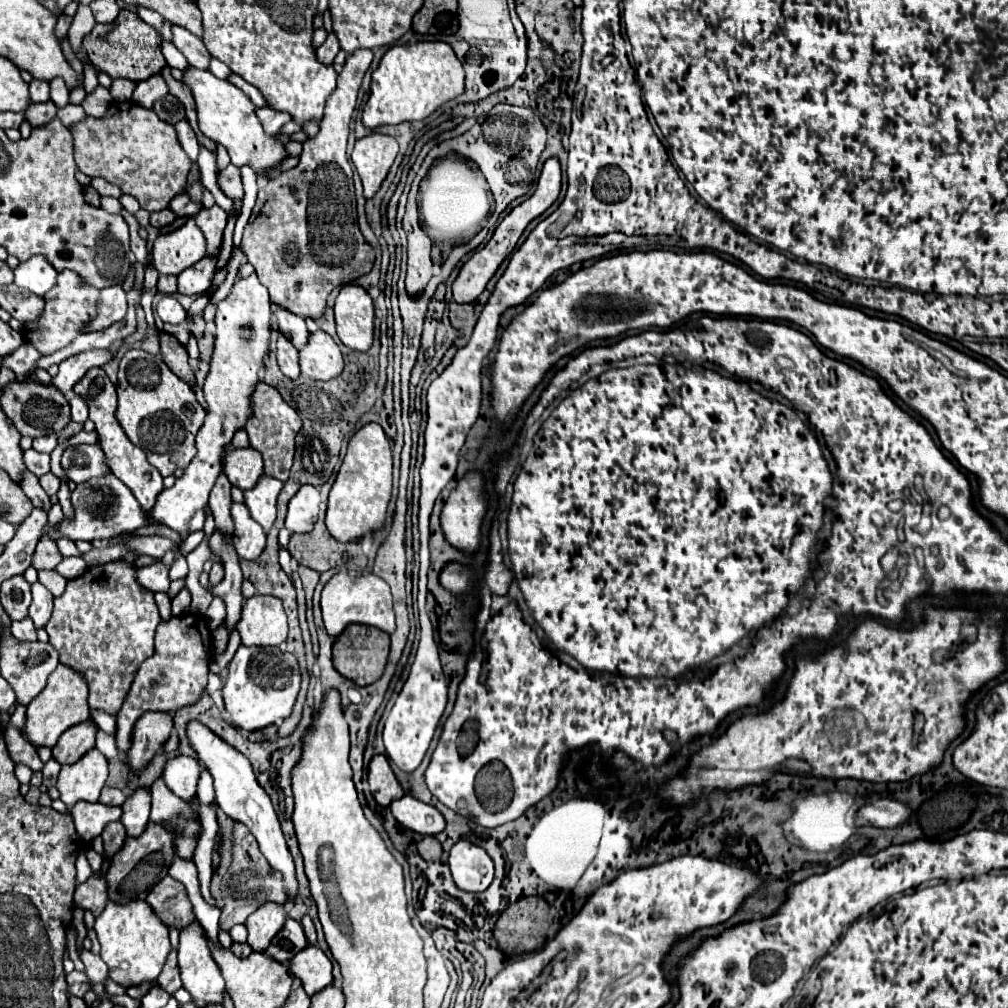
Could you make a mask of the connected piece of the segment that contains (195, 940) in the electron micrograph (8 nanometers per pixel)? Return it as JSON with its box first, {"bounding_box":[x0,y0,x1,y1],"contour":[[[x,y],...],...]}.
{"bounding_box":[178,921,224,1007],"contour":[[[198,921],[180,931],[178,965],[182,983],[200,1007],[206,1003],[222,1003],[224,991],[224,979],[206,941],[206,933]]]}

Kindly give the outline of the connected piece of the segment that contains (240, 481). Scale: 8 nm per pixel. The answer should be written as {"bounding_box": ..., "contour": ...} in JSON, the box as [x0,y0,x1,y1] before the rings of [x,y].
{"bounding_box":[224,447,264,491],"contour":[[[254,447],[230,449],[230,453],[226,453],[224,463],[226,463],[226,475],[230,483],[240,487],[242,491],[252,489],[256,481],[264,475],[262,453],[256,451]]]}

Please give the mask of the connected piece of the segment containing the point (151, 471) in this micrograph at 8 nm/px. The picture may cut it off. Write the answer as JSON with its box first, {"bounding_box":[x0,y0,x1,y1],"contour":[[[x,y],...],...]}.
{"bounding_box":[74,367,162,509],"contour":[[[94,367],[90,369],[76,385],[74,385],[74,393],[78,397],[82,397],[88,403],[90,409],[90,419],[96,425],[96,433],[98,433],[98,445],[106,455],[106,463],[110,467],[110,471],[124,483],[130,487],[130,491],[134,493],[134,497],[138,499],[138,503],[142,505],[142,509],[150,509],[150,505],[154,505],[154,497],[162,491],[162,475],[146,461],[146,455],[142,453],[142,449],[134,443],[130,443],[126,439],[124,429],[118,425],[116,419],[116,409],[118,409],[118,401],[116,401],[116,385],[108,379],[108,375],[104,373],[102,367]]]}

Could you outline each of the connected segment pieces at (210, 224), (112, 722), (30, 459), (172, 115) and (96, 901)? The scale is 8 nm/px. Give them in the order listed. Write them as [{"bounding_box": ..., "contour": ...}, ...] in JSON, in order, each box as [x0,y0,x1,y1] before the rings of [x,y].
[{"bounding_box":[194,205,228,255],"contour":[[[212,205],[210,209],[200,209],[194,215],[194,219],[196,219],[196,225],[206,233],[206,239],[208,239],[206,255],[214,255],[222,243],[222,231],[228,221],[226,211],[218,205]]]},{"bounding_box":[90,711,116,735],"contour":[[[92,711],[90,715],[92,715],[92,719],[98,723],[98,727],[100,727],[104,733],[108,733],[108,735],[114,735],[114,733],[116,733],[116,719],[114,719],[112,715],[108,715],[108,713],[98,713],[98,711]]]},{"bounding_box":[24,449,50,477],"contour":[[[34,449],[24,451],[24,463],[26,463],[26,467],[28,467],[36,477],[42,477],[44,473],[50,471],[50,455],[38,453],[38,451],[34,451]]]},{"bounding_box":[154,95,186,125],"contour":[[[164,95],[162,99],[158,99],[156,103],[154,103],[154,113],[162,119],[162,121],[166,121],[166,123],[170,123],[170,125],[176,125],[178,121],[182,121],[184,117],[186,117],[186,113],[184,113],[184,105],[174,97],[174,95]]]},{"bounding_box":[74,871,108,915],"contour":[[[100,871],[92,873],[88,881],[80,883],[74,893],[74,903],[82,909],[90,909],[94,915],[100,915],[108,901],[108,889],[106,889],[106,877],[100,875]]]}]

